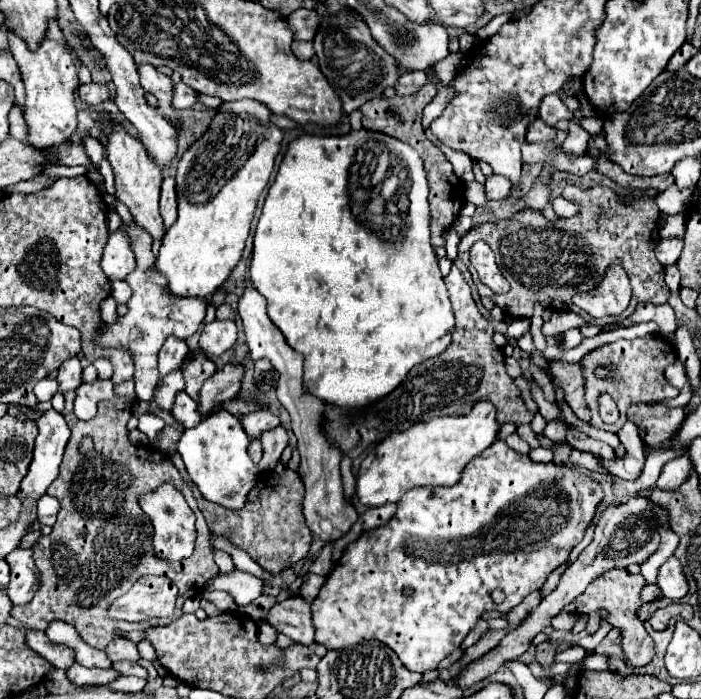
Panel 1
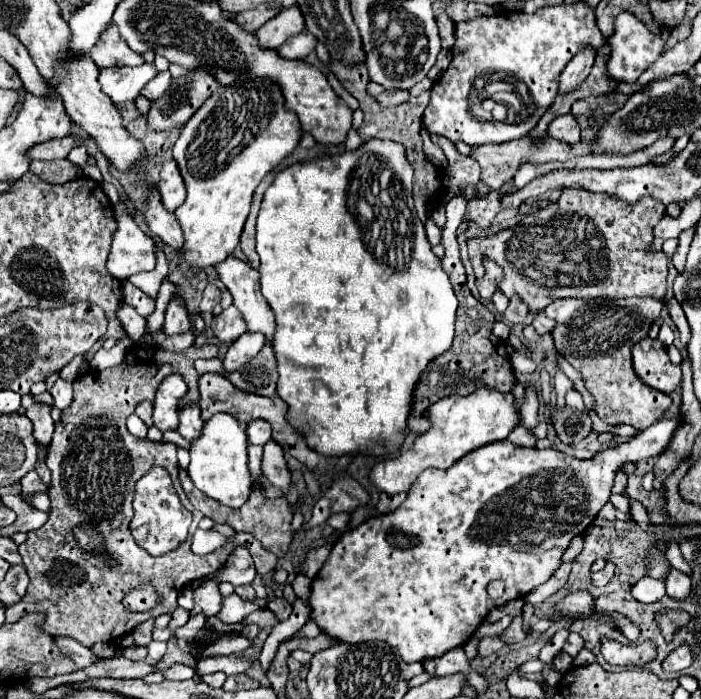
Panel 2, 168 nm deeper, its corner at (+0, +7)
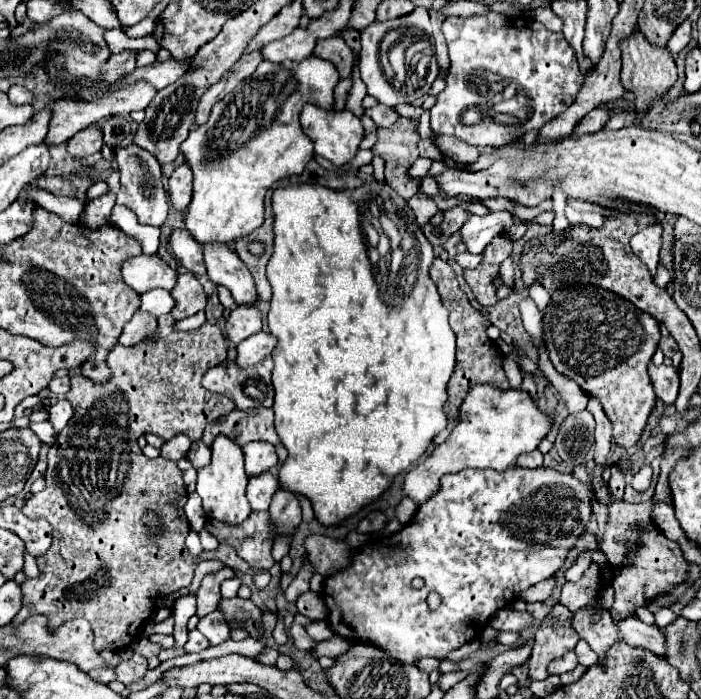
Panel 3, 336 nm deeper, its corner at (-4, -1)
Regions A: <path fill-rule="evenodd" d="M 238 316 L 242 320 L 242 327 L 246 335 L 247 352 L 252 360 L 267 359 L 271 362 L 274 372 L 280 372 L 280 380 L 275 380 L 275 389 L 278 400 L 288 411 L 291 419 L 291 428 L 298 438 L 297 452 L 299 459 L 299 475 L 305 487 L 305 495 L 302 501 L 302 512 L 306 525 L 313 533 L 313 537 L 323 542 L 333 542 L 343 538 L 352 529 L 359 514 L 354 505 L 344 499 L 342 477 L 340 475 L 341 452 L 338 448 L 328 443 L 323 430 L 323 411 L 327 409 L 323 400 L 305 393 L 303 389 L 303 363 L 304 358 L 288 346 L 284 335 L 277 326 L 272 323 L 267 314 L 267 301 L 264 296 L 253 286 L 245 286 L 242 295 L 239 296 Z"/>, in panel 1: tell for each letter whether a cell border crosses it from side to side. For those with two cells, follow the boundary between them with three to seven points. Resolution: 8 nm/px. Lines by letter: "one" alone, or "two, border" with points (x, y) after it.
A: one

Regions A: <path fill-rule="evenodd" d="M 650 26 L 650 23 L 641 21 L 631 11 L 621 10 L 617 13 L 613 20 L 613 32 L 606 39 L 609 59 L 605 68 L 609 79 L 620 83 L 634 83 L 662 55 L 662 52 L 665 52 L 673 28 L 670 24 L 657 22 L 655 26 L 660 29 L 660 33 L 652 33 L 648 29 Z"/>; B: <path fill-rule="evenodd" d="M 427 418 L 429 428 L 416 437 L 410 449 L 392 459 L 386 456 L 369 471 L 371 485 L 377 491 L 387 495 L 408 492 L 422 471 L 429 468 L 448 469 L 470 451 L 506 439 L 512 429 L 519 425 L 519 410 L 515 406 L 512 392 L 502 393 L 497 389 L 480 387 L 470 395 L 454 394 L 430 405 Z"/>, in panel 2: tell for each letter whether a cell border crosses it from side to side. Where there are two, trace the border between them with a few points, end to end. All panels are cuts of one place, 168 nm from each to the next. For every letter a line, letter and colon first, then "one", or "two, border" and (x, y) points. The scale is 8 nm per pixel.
A: one
B: one

